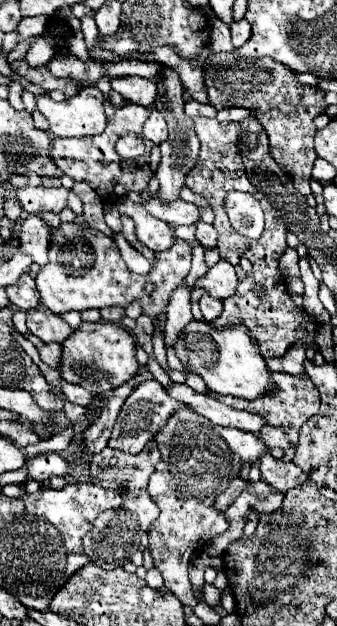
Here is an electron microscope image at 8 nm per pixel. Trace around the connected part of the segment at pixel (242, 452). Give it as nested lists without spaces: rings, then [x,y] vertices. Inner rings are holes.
[[[194,410],[174,412],[168,424],[154,436],[154,440],[162,454],[162,462],[156,464],[156,470],[150,476],[148,484],[148,494],[160,508],[160,516],[148,528],[150,550],[154,556],[154,566],[164,576],[164,586],[168,588],[168,592],[172,592],[184,606],[194,608],[198,600],[188,580],[190,558],[206,542],[226,532],[230,526],[226,516],[214,506],[216,494],[206,488],[206,476],[238,476],[242,464],[253,465],[252,461],[244,461],[244,458],[256,458],[259,460],[263,480],[278,492],[288,492],[290,488],[302,486],[308,478],[294,462],[274,458],[268,446],[256,434],[216,426]]]

